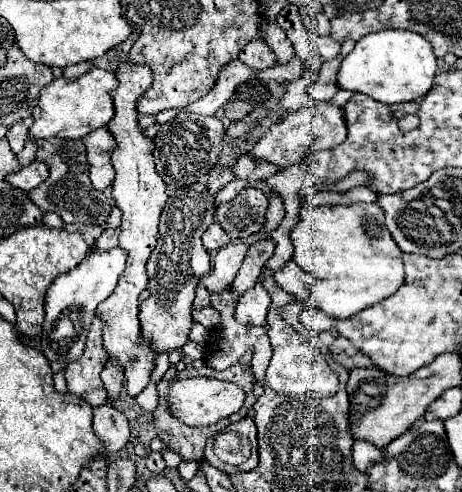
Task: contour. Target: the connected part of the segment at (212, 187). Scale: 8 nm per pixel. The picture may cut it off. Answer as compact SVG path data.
M215 168L207 176L207 192L215 194L231 182L231 168L223 168L223 172L215 172Z

